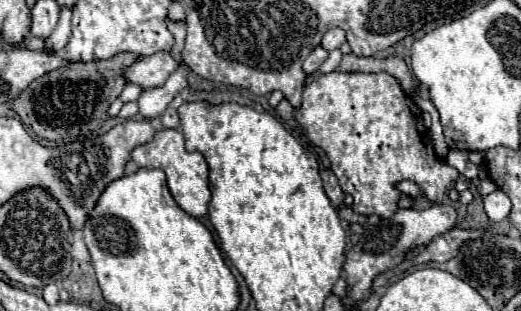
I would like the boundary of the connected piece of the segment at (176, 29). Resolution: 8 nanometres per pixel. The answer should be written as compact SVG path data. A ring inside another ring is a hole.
M167 20L167 28L169 28L169 32L175 36L173 54L175 54L175 56L177 56L177 60L179 60L179 56L181 56L181 50L183 50L183 44L185 44L185 22L173 22L173 20Z

